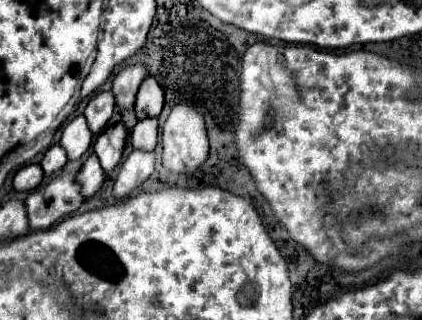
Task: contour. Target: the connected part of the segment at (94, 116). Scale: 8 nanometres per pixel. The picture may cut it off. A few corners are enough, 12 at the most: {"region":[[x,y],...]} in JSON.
{"region":[[101,91],[87,103],[83,115],[99,135],[115,109],[111,91]]}

